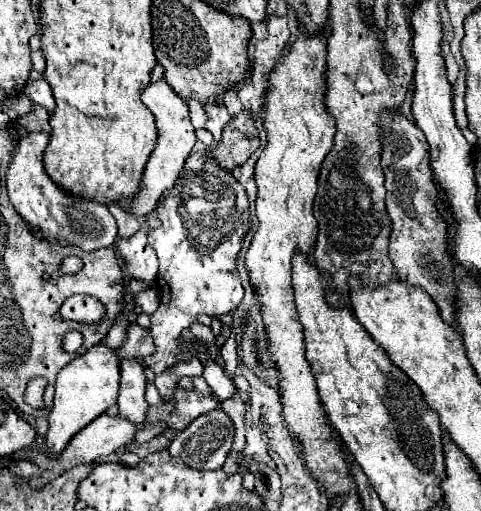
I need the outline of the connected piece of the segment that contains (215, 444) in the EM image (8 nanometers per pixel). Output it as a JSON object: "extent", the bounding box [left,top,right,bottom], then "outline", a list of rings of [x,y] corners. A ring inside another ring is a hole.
{"extent":[168,409,234,471],"outline":[[[214,409],[210,413],[200,415],[194,423],[190,423],[184,431],[180,431],[174,441],[170,443],[168,451],[172,457],[182,457],[184,463],[188,463],[188,467],[192,469],[200,469],[200,471],[216,471],[224,465],[226,455],[232,447],[232,439],[234,439],[234,423],[232,419],[222,411],[222,409]]]}

